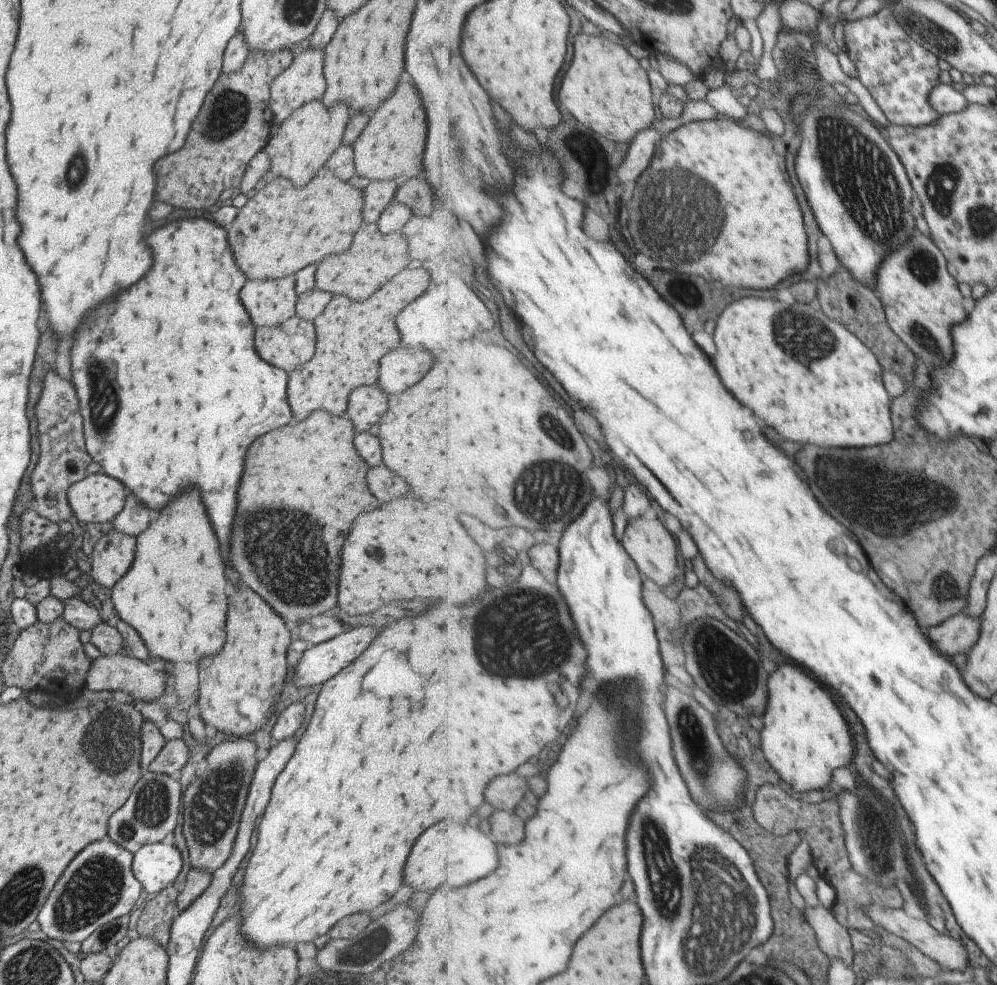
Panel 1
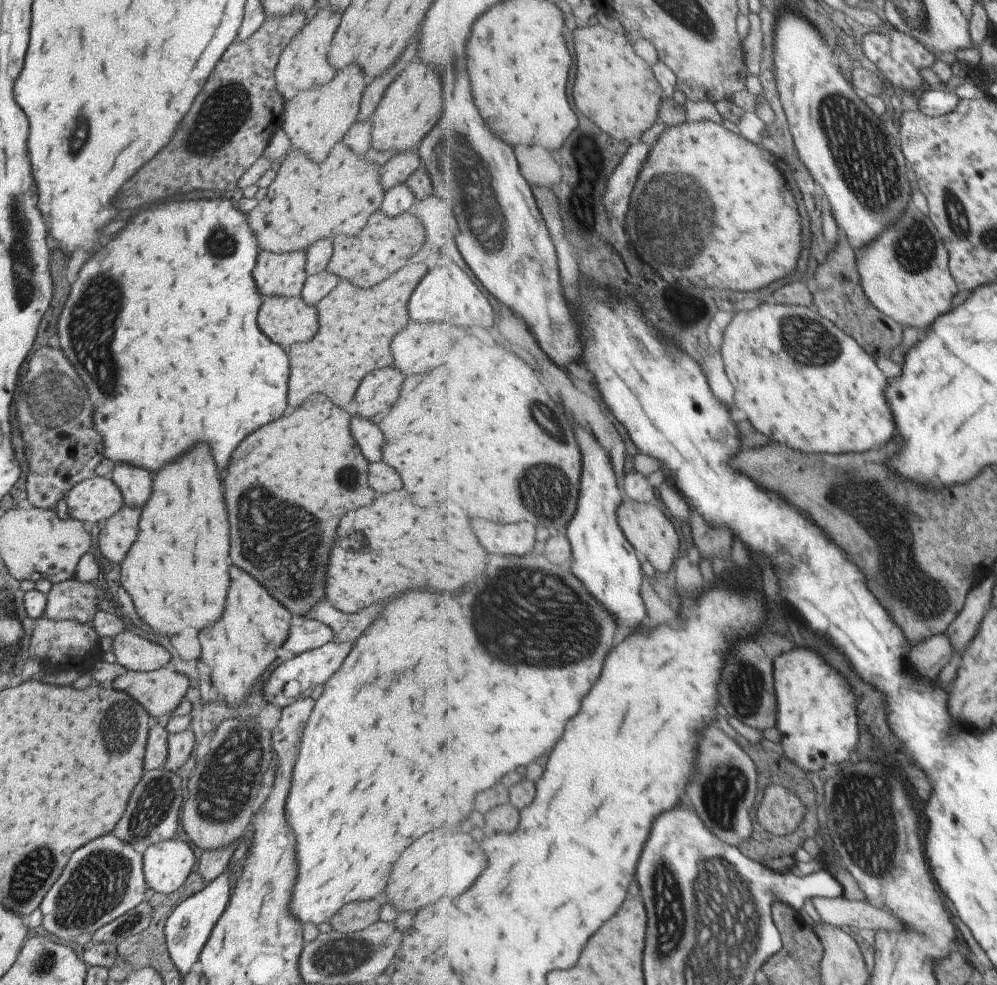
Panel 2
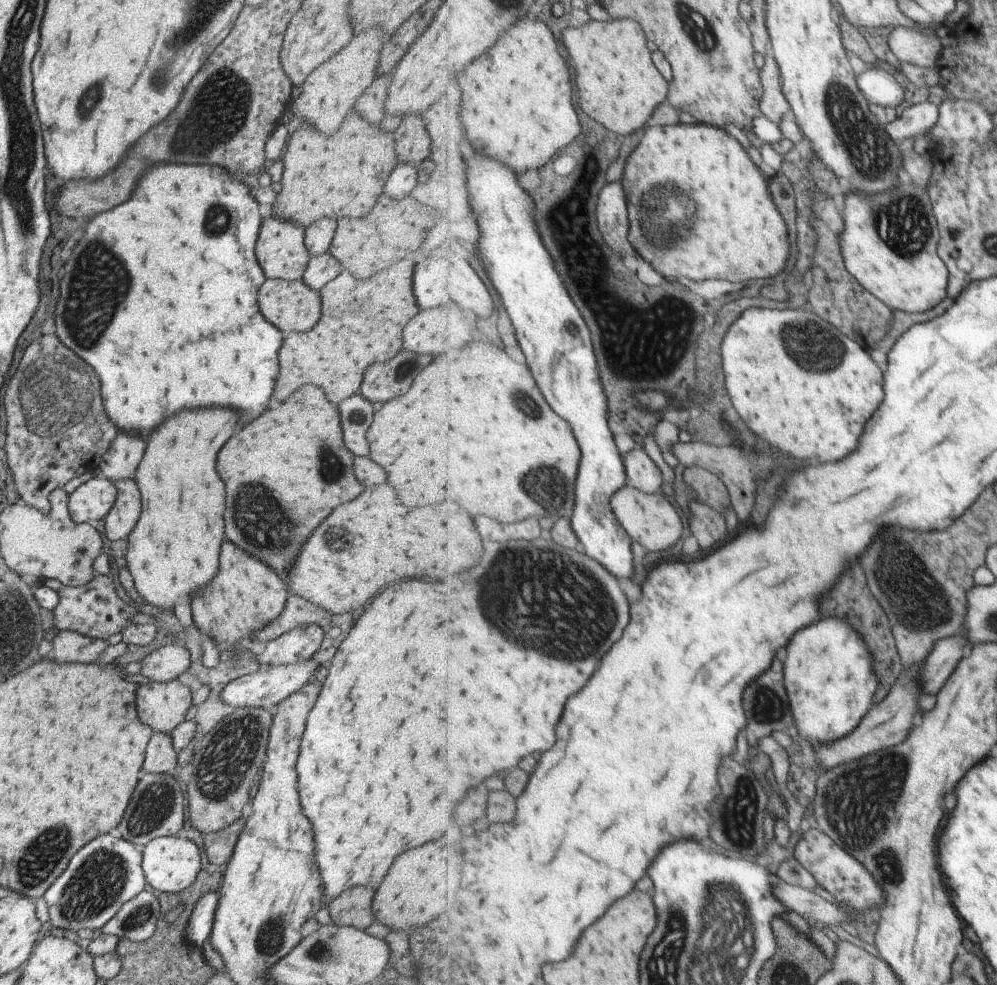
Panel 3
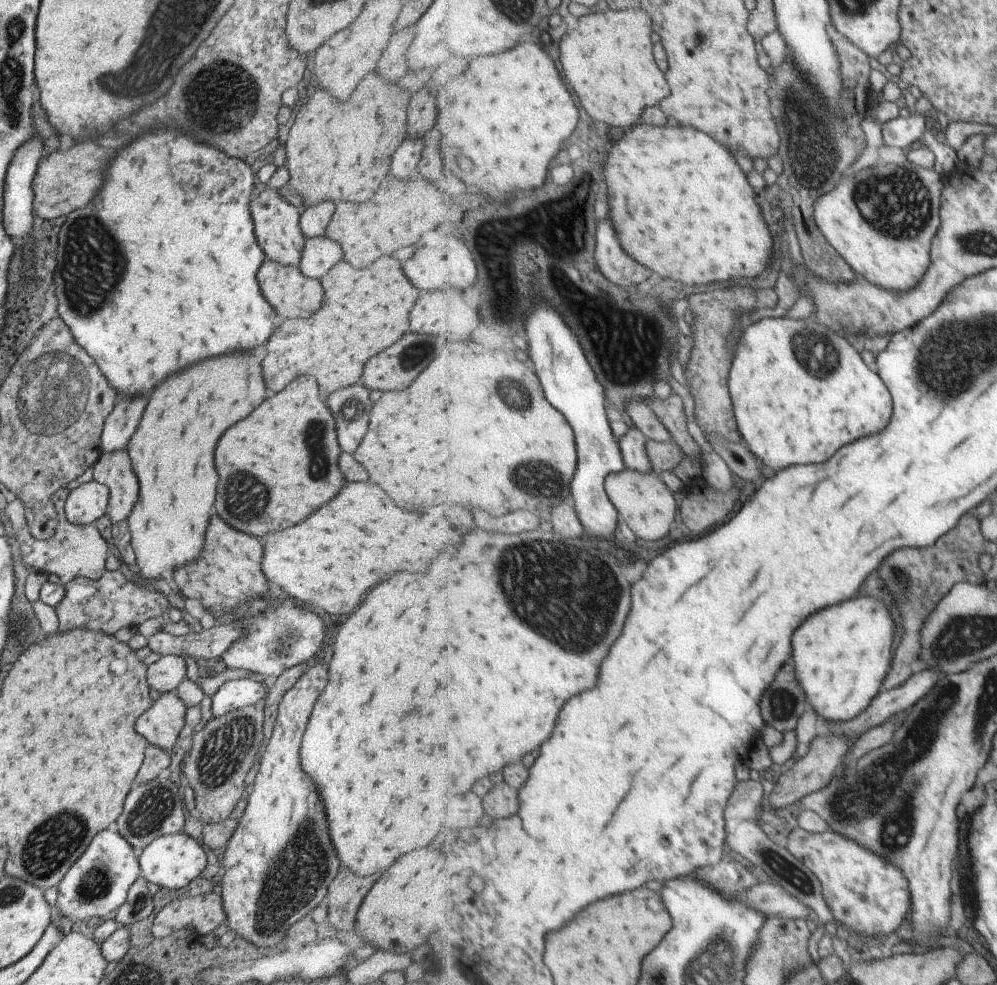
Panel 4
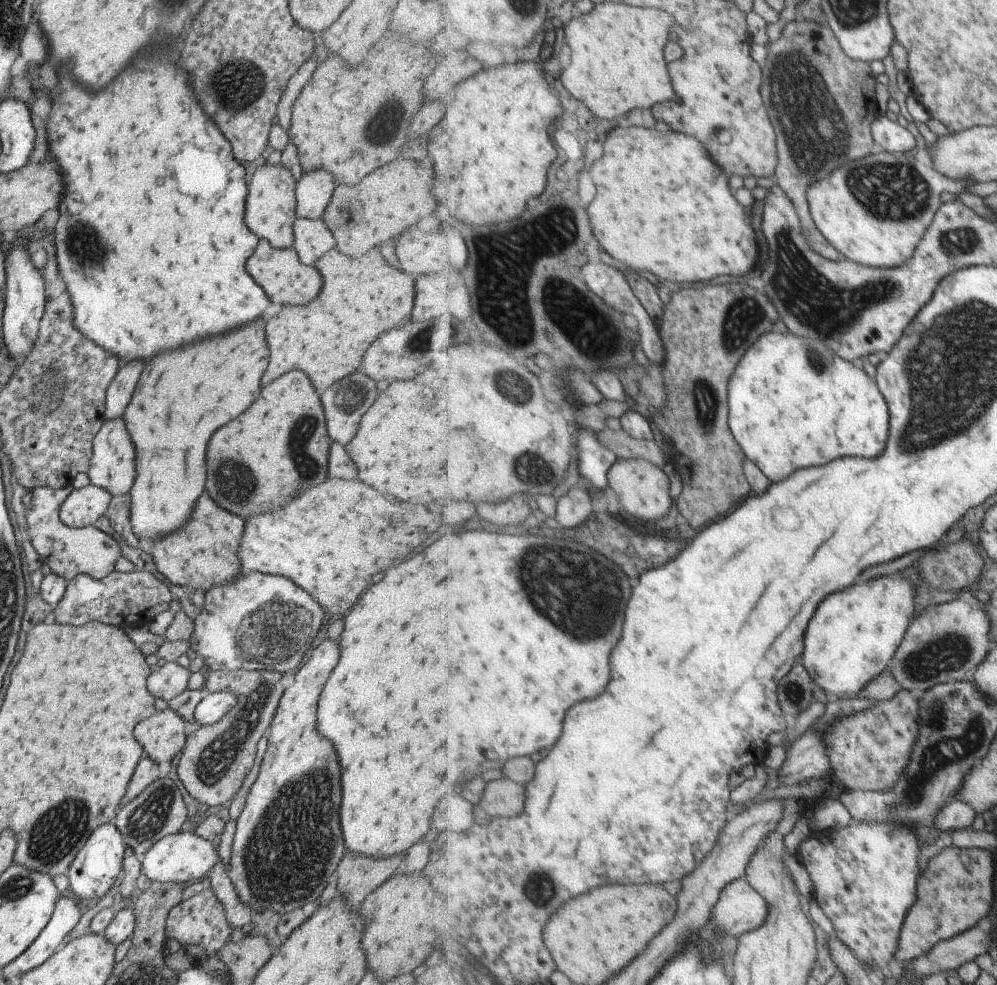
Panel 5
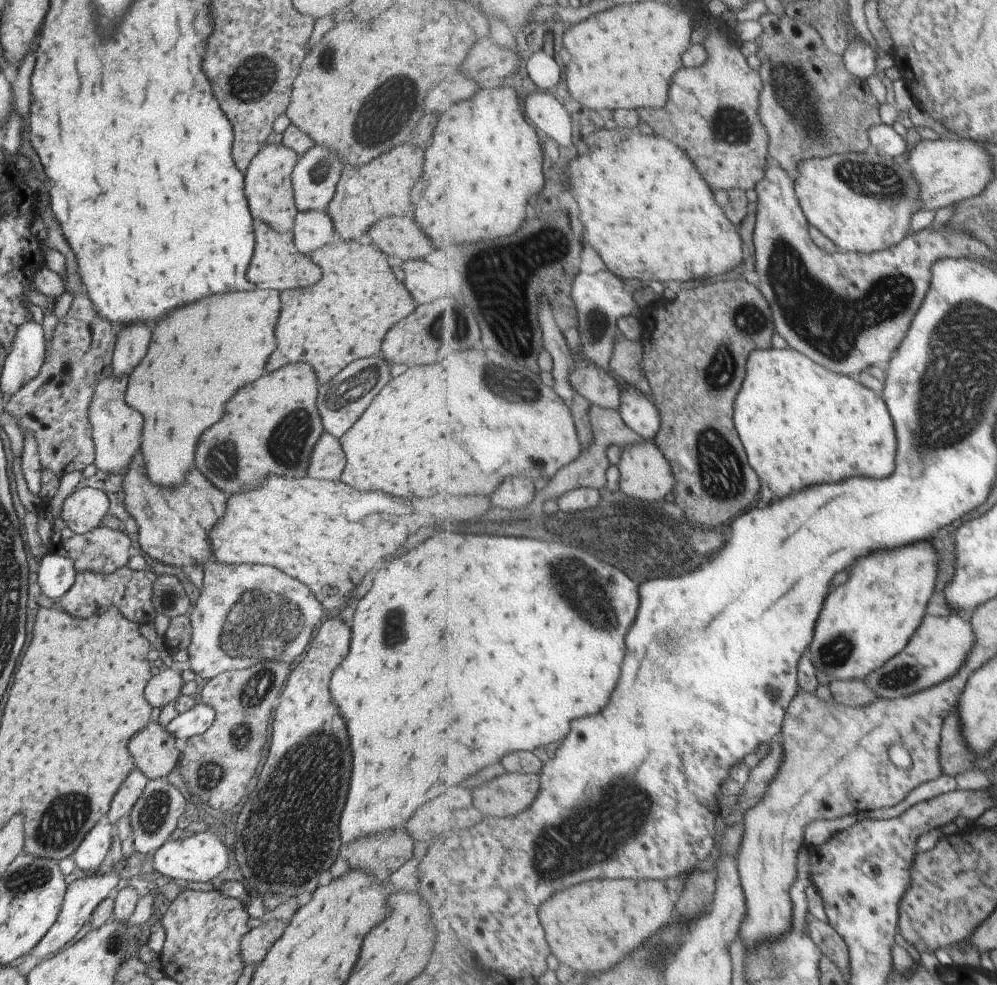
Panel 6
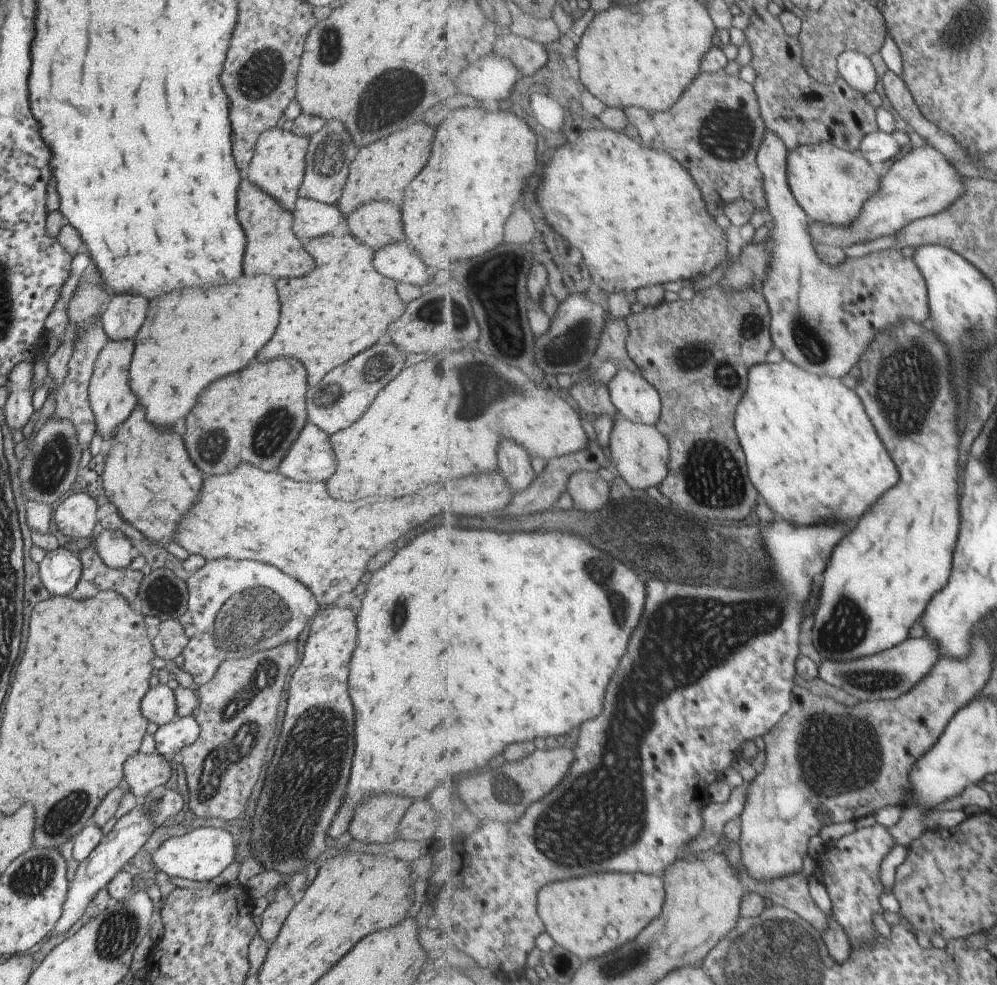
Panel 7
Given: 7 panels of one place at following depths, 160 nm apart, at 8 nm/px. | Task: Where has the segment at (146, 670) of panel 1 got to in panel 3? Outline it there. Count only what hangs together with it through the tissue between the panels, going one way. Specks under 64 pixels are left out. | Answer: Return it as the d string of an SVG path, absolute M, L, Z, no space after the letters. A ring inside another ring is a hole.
M177 679L136 687L137 718L155 733L169 735L184 721L183 716L189 705L190 692Z

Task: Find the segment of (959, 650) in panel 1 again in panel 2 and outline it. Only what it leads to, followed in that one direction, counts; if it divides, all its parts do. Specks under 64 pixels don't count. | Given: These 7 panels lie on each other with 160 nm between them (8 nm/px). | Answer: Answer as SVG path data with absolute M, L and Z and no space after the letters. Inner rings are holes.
M932 635L923 643L911 650L911 666L919 674L919 678L935 680L941 670L949 663L953 663L953 658L959 653L954 652L952 644L945 635Z

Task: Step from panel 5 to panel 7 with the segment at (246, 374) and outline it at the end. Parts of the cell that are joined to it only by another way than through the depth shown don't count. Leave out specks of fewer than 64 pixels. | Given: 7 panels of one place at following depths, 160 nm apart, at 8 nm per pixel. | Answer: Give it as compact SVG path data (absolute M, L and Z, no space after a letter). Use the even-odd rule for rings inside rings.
M247 276L247 280L213 286L213 290L211 286L183 288L153 298L149 306L153 308L133 338L134 347L128 368L129 388L143 404L147 420L157 426L173 426L195 404L195 396L201 392L201 388L225 374L245 368L255 352L271 338L279 316L277 290L269 276ZM235 304L249 304L249 308L239 310Z

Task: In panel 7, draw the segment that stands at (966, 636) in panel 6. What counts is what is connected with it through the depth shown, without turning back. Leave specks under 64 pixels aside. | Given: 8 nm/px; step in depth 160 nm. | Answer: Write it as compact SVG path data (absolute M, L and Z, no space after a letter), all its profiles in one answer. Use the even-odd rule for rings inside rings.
M929 637L907 639L879 654L857 659L827 659L820 664L820 677L833 686L841 686L854 699L861 701L895 700L913 690L933 670L941 658L940 647Z

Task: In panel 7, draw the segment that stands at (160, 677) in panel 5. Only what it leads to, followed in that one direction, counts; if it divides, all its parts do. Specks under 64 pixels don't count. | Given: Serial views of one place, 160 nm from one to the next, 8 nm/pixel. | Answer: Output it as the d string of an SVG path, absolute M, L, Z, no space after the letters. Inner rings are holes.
M158 683L141 700L139 712L147 722L153 722L158 727L171 722L176 716L176 706L172 690L167 685Z

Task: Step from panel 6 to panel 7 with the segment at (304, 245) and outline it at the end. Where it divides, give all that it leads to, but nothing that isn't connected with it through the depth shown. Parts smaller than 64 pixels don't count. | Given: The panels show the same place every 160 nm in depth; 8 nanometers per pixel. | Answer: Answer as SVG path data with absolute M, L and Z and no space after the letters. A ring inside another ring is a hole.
M299 196L291 214L292 231L303 246L315 236L329 234L344 219L336 205Z

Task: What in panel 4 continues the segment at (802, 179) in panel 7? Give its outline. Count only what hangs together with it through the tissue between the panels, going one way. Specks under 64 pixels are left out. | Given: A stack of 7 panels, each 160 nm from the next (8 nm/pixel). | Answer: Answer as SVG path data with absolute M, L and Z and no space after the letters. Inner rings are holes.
M908 158L900 166L880 161L875 166L877 168L845 174L834 191L818 198L814 215L825 238L859 276L890 291L910 291L919 284L931 264L933 239L942 223L940 211L946 177L934 169L916 165Z

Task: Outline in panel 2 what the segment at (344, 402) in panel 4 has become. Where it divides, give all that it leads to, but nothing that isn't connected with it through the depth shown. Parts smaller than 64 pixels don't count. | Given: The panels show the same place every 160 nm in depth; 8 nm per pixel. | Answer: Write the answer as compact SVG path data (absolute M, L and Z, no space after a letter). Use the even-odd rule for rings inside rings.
M351 416L349 432L351 432L353 440L357 442L365 460L369 460L369 462L379 462L381 460L383 438L381 438L379 428L373 422L369 422L366 418L359 418L359 416Z

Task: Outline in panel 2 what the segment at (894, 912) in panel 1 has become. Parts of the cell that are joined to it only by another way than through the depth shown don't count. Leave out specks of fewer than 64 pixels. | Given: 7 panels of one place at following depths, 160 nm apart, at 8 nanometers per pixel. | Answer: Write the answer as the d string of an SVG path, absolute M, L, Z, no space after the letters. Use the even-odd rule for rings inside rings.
M845 895L837 898L813 897L810 900L821 920L841 928L858 928L862 933L877 930L898 930L904 923L886 910L867 900L851 900Z

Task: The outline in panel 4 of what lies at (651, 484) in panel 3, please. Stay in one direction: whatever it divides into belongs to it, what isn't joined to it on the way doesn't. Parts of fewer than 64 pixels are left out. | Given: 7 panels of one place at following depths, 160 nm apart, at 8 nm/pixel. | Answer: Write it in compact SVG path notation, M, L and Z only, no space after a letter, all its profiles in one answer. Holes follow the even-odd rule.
M637 426L630 428L625 433L620 444L627 468L644 473L653 471L652 463L647 454L647 443L648 439Z

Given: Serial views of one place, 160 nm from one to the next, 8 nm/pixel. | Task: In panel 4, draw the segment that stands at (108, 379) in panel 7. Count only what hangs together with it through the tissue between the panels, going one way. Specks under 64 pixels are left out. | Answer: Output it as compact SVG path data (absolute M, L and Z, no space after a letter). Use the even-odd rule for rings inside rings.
M101 452L93 464L92 480L108 488L106 514L111 524L123 522L137 496L137 478L127 452Z

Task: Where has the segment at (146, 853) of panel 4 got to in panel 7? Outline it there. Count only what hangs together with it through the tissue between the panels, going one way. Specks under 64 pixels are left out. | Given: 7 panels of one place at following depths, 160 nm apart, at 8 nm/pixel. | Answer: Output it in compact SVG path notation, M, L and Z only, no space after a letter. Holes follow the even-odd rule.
M213 826L199 827L187 831L184 835L163 841L151 852L150 862L157 870L163 871L169 877L186 878L193 882L210 881L234 861L236 844L235 832Z

